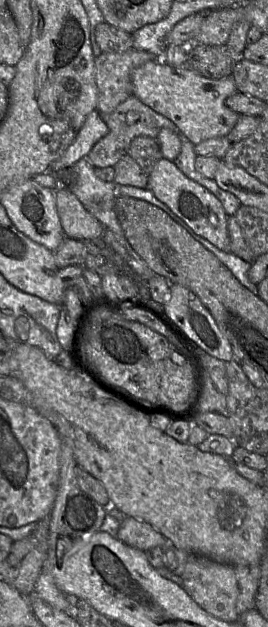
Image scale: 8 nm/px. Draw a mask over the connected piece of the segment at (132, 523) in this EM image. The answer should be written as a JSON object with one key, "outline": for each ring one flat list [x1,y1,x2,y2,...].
{"outline":[[129,516,121,518,116,539,143,552,154,547,161,547,164,552,164,547,168,544,168,540,150,524]]}

